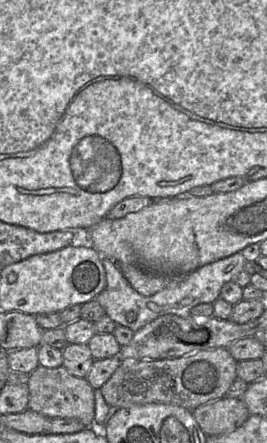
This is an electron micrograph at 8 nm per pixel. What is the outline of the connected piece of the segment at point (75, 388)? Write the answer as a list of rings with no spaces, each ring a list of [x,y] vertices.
[[[38,365],[29,374],[27,386],[29,390],[28,409],[48,418],[78,419],[85,427],[94,425],[94,389],[86,378],[71,375],[62,365],[57,368]]]

